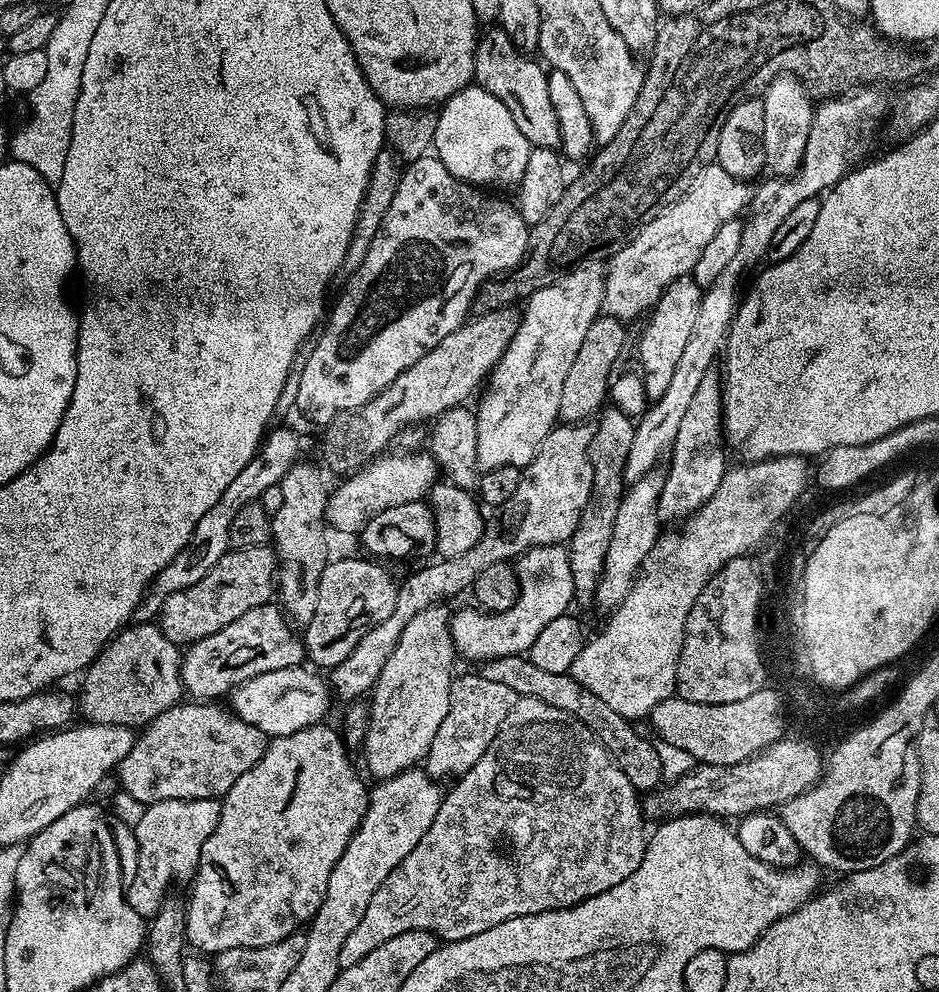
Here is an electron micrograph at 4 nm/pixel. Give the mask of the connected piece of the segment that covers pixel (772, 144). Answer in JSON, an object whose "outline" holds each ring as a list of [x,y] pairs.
{"outline":[[[791,74],[776,76],[766,87],[762,103],[764,106],[763,130],[761,132],[761,149],[765,165],[770,166],[771,173],[778,176],[792,176],[800,169],[805,156],[806,141],[813,124],[815,107],[807,87],[799,77]]]}

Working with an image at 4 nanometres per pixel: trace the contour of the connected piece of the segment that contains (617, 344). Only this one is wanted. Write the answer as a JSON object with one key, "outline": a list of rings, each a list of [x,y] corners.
{"outline":[[[601,314],[590,326],[590,330],[586,330],[586,338],[582,338],[582,346],[574,358],[574,363],[570,365],[570,371],[566,373],[566,382],[562,385],[559,419],[563,423],[578,424],[591,421],[593,416],[605,407],[604,399],[607,398],[608,389],[612,384],[610,369],[625,351],[624,328],[625,321]]]}

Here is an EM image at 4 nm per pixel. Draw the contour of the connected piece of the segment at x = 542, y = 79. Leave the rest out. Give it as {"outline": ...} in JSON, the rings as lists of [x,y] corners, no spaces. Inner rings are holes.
{"outline":[[[492,26],[487,30],[489,32],[485,36],[483,33],[476,45],[475,83],[512,109],[518,130],[522,130],[532,148],[559,149],[562,144],[562,121],[556,111],[556,103],[552,101],[545,65],[516,48],[502,27]]]}

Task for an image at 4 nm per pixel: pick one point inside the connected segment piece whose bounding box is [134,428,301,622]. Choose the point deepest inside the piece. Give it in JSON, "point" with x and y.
{"point":[212,538]}

